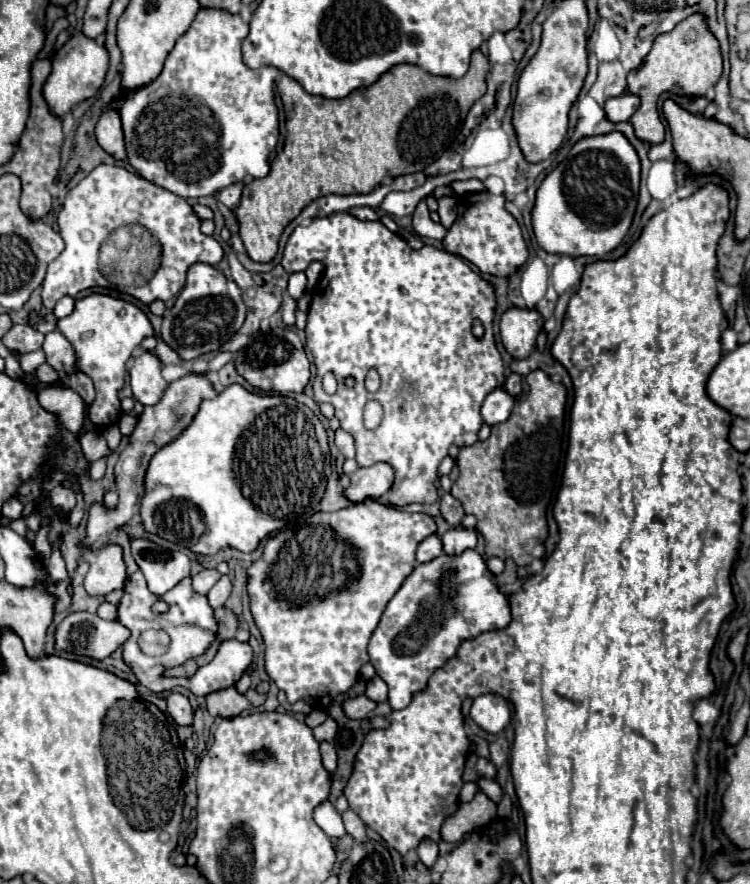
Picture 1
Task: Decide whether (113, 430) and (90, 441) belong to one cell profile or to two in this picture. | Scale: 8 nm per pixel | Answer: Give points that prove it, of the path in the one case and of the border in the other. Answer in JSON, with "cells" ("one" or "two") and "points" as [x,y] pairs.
{"cells":"two","points":[[102,431],[103,436],[105,437],[108,443],[108,446],[114,451]]}

